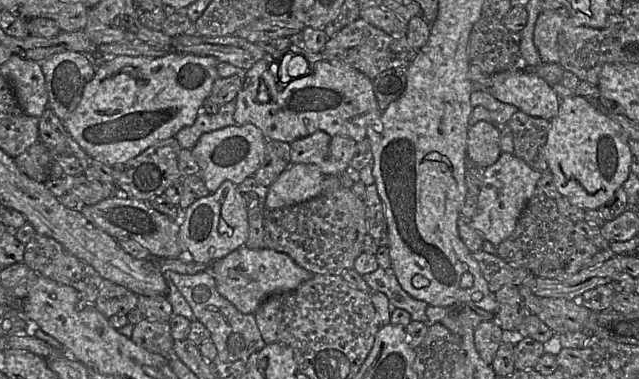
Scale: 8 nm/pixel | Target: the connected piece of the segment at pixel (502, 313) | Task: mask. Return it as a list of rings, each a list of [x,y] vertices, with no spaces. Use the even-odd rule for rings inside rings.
[[[505,285],[495,292],[498,308],[494,319],[502,330],[516,330],[527,315],[531,315],[525,306],[518,287]]]

